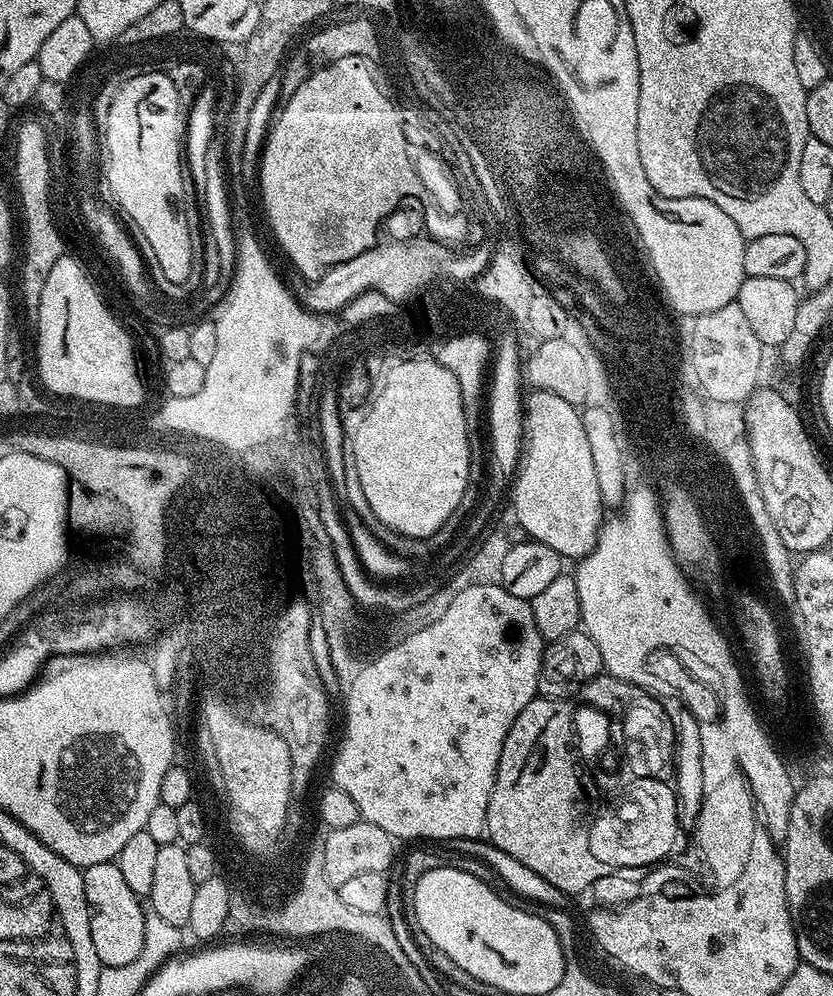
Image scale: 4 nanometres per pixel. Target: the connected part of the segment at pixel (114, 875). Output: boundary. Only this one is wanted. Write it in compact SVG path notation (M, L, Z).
M111 860L83 869L83 873L86 902L88 911L92 914L90 938L94 938L94 950L98 954L101 965L105 968L113 968L114 966L126 966L126 962L134 962L134 958L138 958L138 953L142 950L142 938L146 934L146 922L144 921L146 908L141 897L136 896L134 890L130 890L129 884L124 881L122 870L118 870L116 863Z

